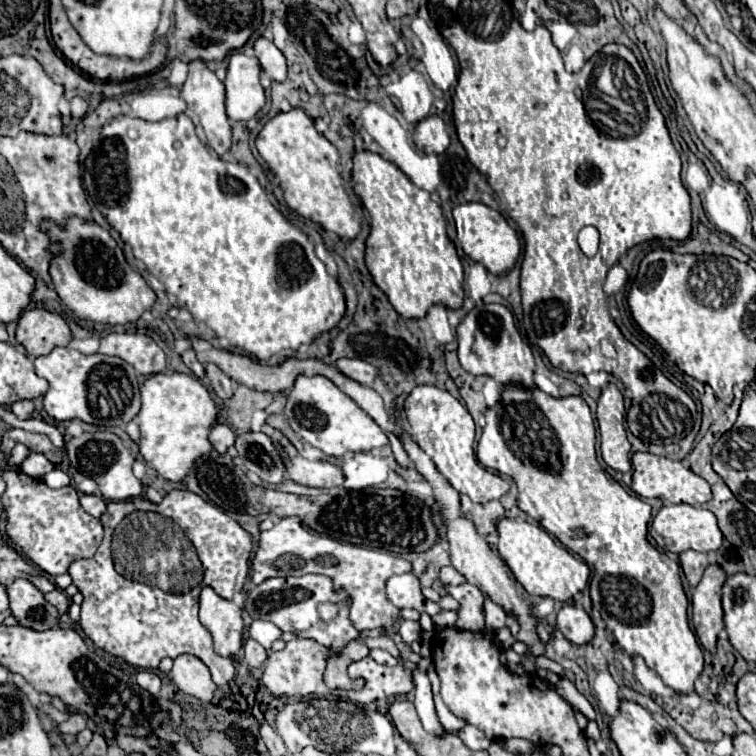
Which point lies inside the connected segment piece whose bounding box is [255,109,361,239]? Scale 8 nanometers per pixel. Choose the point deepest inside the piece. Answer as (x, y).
(306, 162)

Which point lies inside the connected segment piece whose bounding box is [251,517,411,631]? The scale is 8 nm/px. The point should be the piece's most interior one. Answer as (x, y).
(289, 548)

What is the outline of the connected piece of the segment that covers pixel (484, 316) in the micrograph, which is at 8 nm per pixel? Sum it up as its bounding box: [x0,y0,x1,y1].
[457,303,533,387]

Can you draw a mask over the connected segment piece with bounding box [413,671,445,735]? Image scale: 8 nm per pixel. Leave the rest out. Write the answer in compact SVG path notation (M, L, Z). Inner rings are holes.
M413 671L413 683L415 683L415 699L413 699L413 703L415 703L415 709L417 709L417 713L419 713L419 719L421 719L423 727L425 727L429 733L443 735L445 729L443 729L443 725L439 723L437 713L435 713L429 677L427 677L423 671Z

